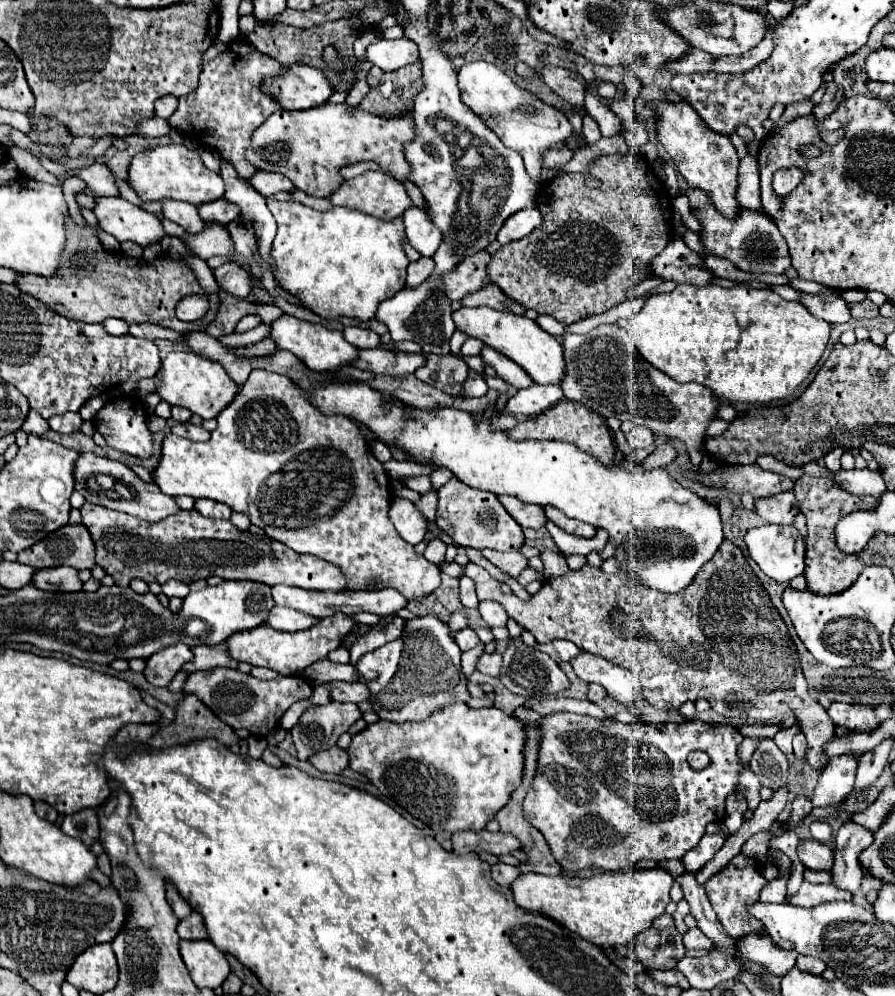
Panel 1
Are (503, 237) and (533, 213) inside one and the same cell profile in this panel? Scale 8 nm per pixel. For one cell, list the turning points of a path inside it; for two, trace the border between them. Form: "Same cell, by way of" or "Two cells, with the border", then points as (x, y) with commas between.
Same cell, by way of (519, 230)

